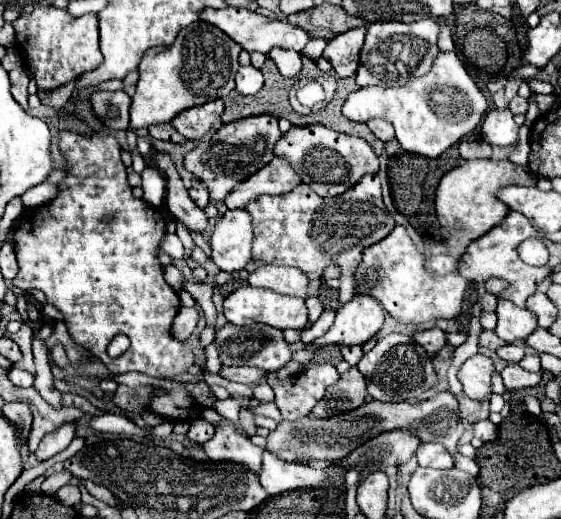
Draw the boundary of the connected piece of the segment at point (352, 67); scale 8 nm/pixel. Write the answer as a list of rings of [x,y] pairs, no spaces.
[[[353,28],[329,40],[325,48],[325,60],[333,66],[337,76],[347,78],[355,74],[359,66],[359,52],[363,46],[363,38],[365,38],[365,28]]]

